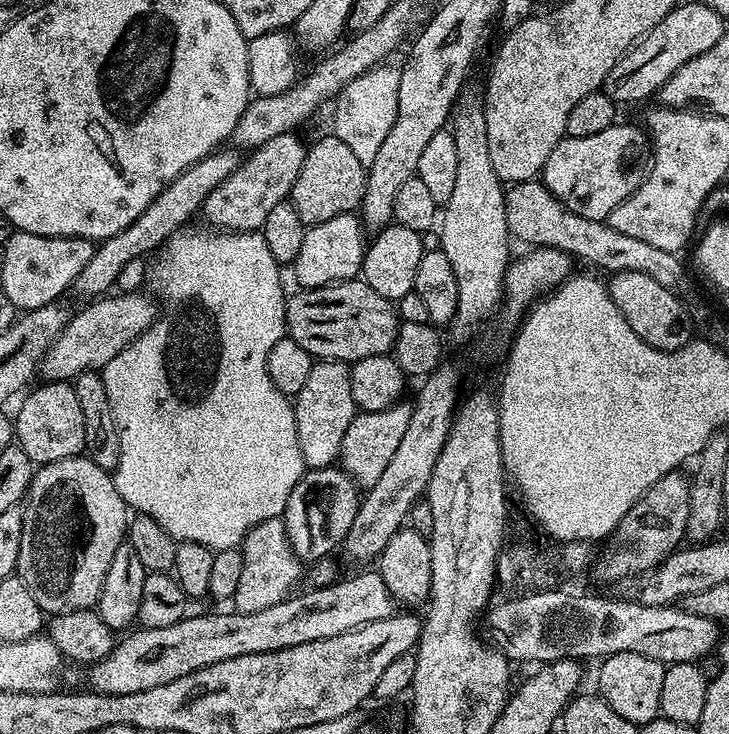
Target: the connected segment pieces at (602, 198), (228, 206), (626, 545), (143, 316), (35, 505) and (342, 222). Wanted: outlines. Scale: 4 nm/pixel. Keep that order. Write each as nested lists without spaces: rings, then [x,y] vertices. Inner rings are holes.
[[[617,122],[586,138],[568,136],[546,158],[542,182],[574,214],[607,221],[611,214],[644,180],[650,159],[650,137],[643,127]]]
[[[297,133],[278,134],[278,138],[270,138],[260,148],[251,149],[252,156],[245,159],[206,198],[202,209],[205,225],[225,232],[254,232],[263,229],[266,214],[274,210],[274,206],[285,203],[291,197],[292,187],[298,178],[298,170],[302,170],[306,144],[297,137]]]
[[[677,470],[658,478],[658,482],[654,482],[654,486],[650,486],[650,490],[646,490],[646,494],[642,494],[634,506],[630,506],[620,525],[615,528],[616,541],[591,561],[590,573],[598,583],[619,585],[621,580],[629,580],[631,576],[656,568],[670,553],[681,547],[686,536],[686,518],[690,506],[689,477],[682,473]]]
[[[140,292],[119,294],[113,300],[96,298],[80,313],[73,315],[64,332],[48,347],[48,353],[38,369],[39,375],[48,382],[72,382],[84,372],[103,370],[110,358],[114,358],[130,342],[134,342],[152,325],[158,315],[157,301],[151,295]],[[156,303],[156,304],[155,304]]]
[[[84,454],[41,464],[35,469],[22,507],[22,546],[18,546],[15,575],[26,582],[26,590],[34,594],[34,602],[38,602],[41,610],[52,616],[61,616],[74,610],[95,609],[100,603],[110,562],[114,562],[118,546],[125,543],[130,523],[130,509],[124,503],[122,494],[118,494],[110,472]]]
[[[351,212],[338,214],[338,218],[305,227],[302,246],[298,249],[298,258],[290,265],[290,272],[296,275],[299,287],[304,290],[355,280],[364,266],[365,247],[366,229],[359,215]]]

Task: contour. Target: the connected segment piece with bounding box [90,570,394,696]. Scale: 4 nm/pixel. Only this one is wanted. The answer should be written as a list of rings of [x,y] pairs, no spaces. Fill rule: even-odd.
[[[379,571],[360,572],[349,580],[337,578],[324,588],[309,587],[308,592],[301,591],[274,606],[266,606],[266,610],[257,612],[212,612],[209,616],[189,615],[183,620],[174,622],[174,626],[161,628],[141,628],[129,631],[125,640],[121,639],[110,655],[104,660],[91,665],[91,687],[98,692],[114,694],[138,694],[138,690],[150,690],[150,686],[166,686],[166,682],[174,682],[174,678],[182,678],[199,668],[210,666],[214,662],[222,662],[226,658],[242,658],[242,654],[266,654],[286,650],[294,646],[302,646],[306,642],[334,638],[343,632],[354,630],[358,626],[366,626],[366,622],[378,622],[378,618],[393,615],[394,601],[390,590],[386,590],[386,582],[382,582]]]

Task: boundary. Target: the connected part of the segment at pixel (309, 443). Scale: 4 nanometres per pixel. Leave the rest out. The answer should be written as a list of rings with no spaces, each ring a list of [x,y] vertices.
[[[322,360],[313,363],[310,379],[294,398],[298,446],[302,450],[305,469],[330,468],[339,461],[342,438],[357,414],[352,393],[352,374],[343,360]]]

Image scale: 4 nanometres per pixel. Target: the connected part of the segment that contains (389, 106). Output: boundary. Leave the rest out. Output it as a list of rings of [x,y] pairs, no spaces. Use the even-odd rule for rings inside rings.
[[[373,70],[365,72],[364,75],[354,78],[340,92],[334,101],[332,112],[331,131],[350,151],[358,157],[358,162],[366,166],[374,162],[378,155],[378,149],[386,134],[390,134],[390,126],[398,118],[398,82],[400,81],[399,71],[380,72],[384,70]],[[336,108],[336,109],[335,109]]]

